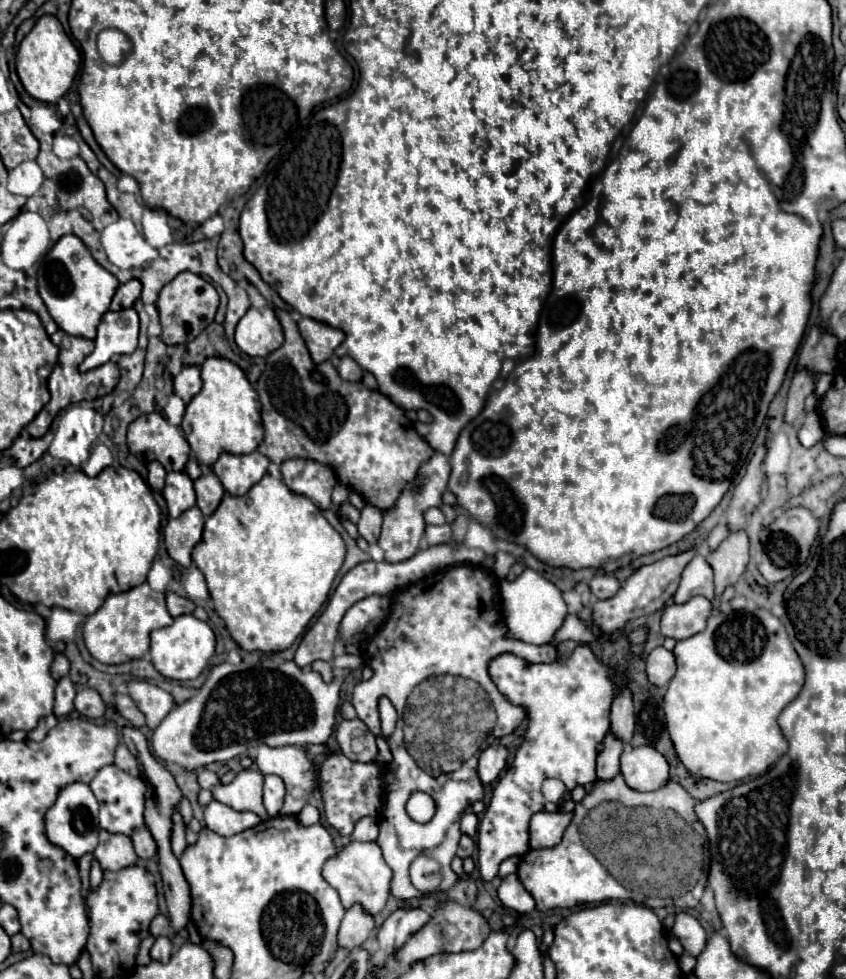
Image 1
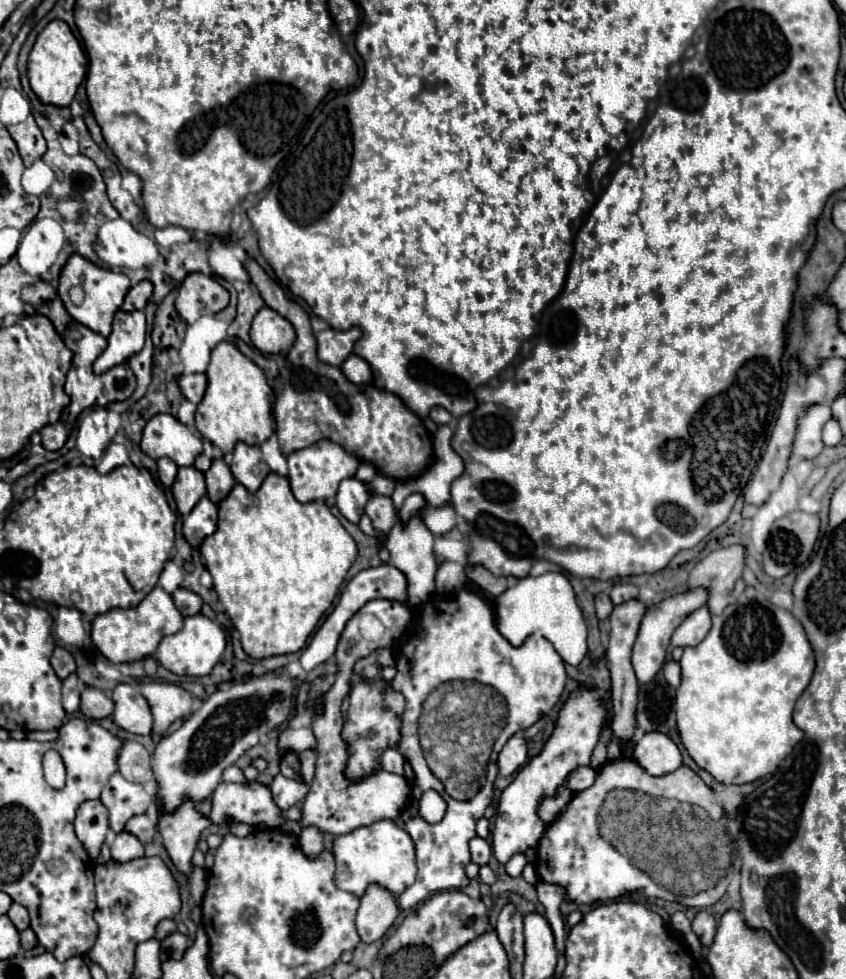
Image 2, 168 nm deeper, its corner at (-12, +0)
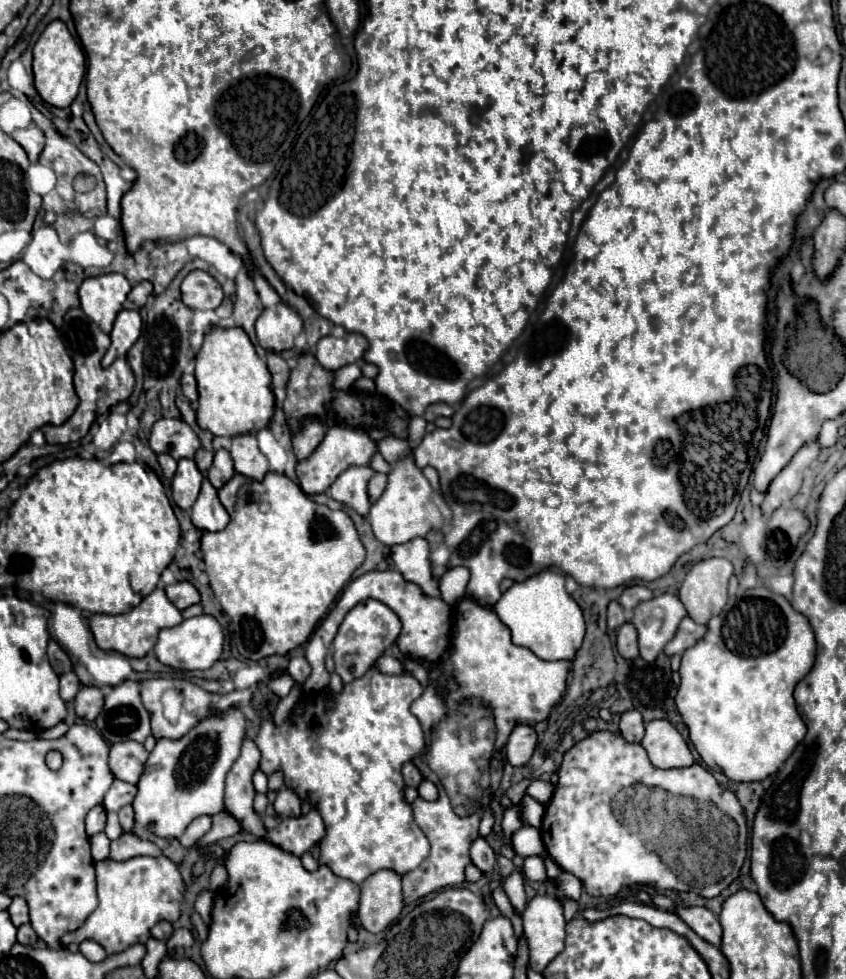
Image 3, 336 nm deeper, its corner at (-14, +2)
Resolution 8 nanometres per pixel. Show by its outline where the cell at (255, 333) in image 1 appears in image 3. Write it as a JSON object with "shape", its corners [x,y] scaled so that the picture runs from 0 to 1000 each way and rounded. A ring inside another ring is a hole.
{"shape":[[[331,308],[329,313],[314,315],[310,319],[303,331],[303,343],[310,355],[333,360],[348,355],[348,347],[357,339],[357,335],[359,329],[355,321],[345,313]]]}

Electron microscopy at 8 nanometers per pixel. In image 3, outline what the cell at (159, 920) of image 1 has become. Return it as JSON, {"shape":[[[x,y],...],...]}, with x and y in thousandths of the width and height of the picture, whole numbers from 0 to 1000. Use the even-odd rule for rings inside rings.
{"shape":[[[187,942],[187,944],[180,948],[180,958],[196,962],[196,960],[203,956],[203,952],[206,952],[206,948],[203,948],[201,942]]]}

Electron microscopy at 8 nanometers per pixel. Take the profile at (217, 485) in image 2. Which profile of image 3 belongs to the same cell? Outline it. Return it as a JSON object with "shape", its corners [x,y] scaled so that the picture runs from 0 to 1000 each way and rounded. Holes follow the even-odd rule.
{"shape":[[[255,460],[253,472],[246,480],[246,490],[253,494],[253,498],[262,498],[272,488],[277,486],[277,474],[270,460]]]}

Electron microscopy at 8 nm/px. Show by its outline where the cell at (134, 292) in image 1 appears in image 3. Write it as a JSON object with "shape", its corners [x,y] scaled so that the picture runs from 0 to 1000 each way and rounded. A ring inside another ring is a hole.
{"shape":[[[165,288],[165,290],[161,290],[161,292],[154,296],[154,302],[149,304],[147,315],[149,315],[149,317],[165,317],[165,315],[173,311],[173,306],[175,306],[177,300],[180,300],[180,290],[177,290],[177,288]]]}

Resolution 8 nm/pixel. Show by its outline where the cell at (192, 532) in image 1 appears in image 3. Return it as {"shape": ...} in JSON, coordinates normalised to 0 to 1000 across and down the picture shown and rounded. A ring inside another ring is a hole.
{"shape":[[[241,488],[236,507],[227,517],[227,535],[236,541],[255,543],[255,541],[262,541],[270,535],[270,531],[272,531],[272,527],[262,519],[255,498],[248,494],[246,488]]]}

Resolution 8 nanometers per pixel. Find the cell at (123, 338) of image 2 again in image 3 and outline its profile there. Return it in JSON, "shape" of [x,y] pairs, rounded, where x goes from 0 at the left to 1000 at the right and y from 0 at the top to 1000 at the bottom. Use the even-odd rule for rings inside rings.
{"shape":[[[142,317],[135,329],[135,335],[130,339],[132,351],[125,360],[125,364],[121,366],[121,374],[128,376],[137,366],[147,366],[149,360],[154,358],[154,353],[163,347],[165,343],[165,335],[168,335],[168,325],[161,317]]]}

